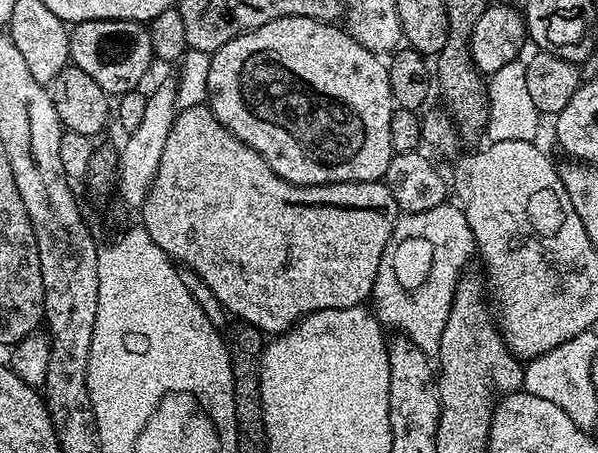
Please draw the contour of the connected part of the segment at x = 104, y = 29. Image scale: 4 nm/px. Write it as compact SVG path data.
M94 19L84 23L74 24L70 28L69 49L71 50L70 62L77 69L85 69L97 85L107 88L107 94L111 97L118 97L126 91L136 90L140 86L139 82L147 75L151 63L155 59L153 47L151 45L151 32L142 23L134 23L131 19Z

